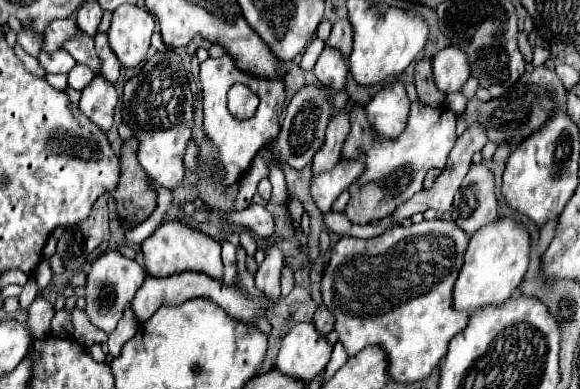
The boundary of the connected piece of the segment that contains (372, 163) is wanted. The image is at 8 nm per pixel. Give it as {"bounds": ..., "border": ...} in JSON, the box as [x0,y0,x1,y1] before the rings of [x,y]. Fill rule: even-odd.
{"bounds":[341,101,457,225],"border":[[[421,101],[411,103],[407,127],[397,139],[387,139],[387,137],[375,133],[375,129],[367,121],[363,103],[357,103],[357,107],[351,105],[349,121],[351,121],[351,129],[349,129],[349,135],[343,143],[341,159],[359,159],[359,161],[363,161],[365,169],[359,175],[359,179],[349,187],[351,199],[345,207],[345,215],[349,217],[351,223],[359,223],[359,225],[365,225],[367,221],[371,223],[375,219],[377,221],[383,219],[385,215],[393,213],[401,203],[405,203],[415,193],[419,193],[423,189],[425,173],[431,167],[437,167],[437,169],[445,167],[447,155],[449,155],[449,151],[451,151],[451,147],[455,145],[455,139],[457,139],[457,133],[455,133],[457,115],[449,109],[445,109],[445,107],[433,109],[433,107],[429,107]],[[365,183],[377,183],[383,191],[383,199],[369,213],[359,207],[361,185],[365,185]]]}

